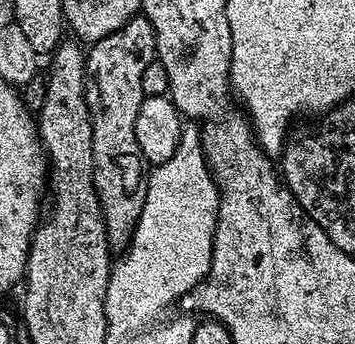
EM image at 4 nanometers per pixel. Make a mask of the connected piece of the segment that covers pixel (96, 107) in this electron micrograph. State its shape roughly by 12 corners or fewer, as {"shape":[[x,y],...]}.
{"shape":[[135,17],[86,56],[94,192],[125,248],[144,209],[140,77],[155,62]]}

